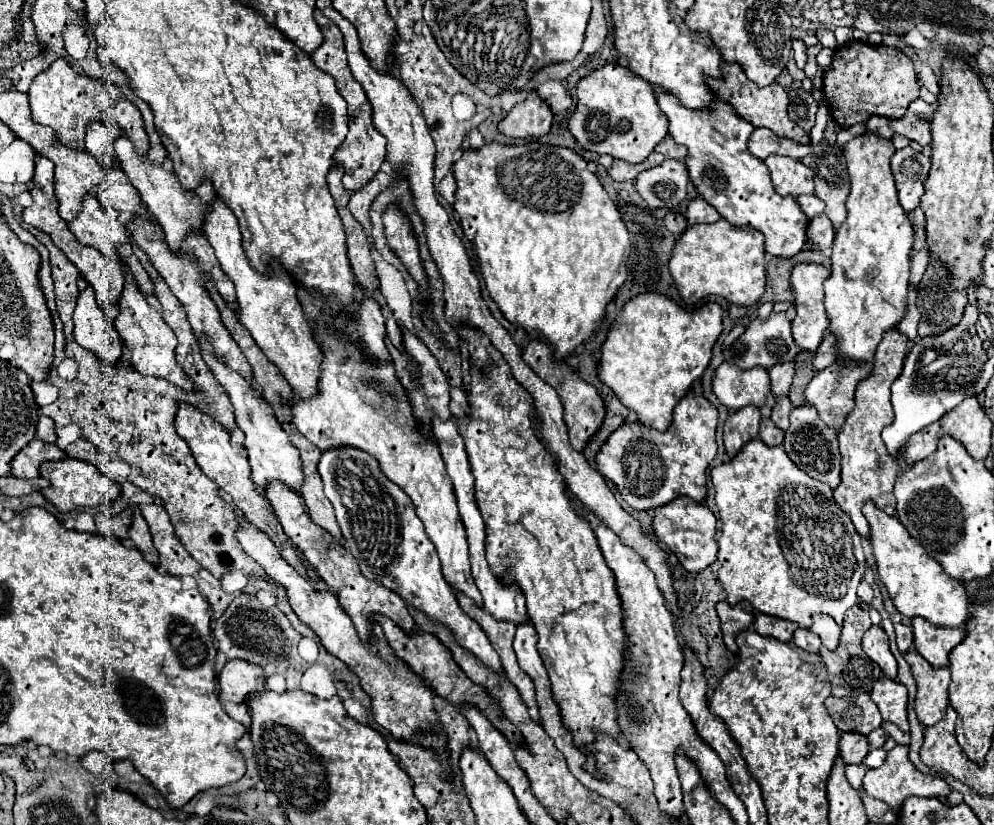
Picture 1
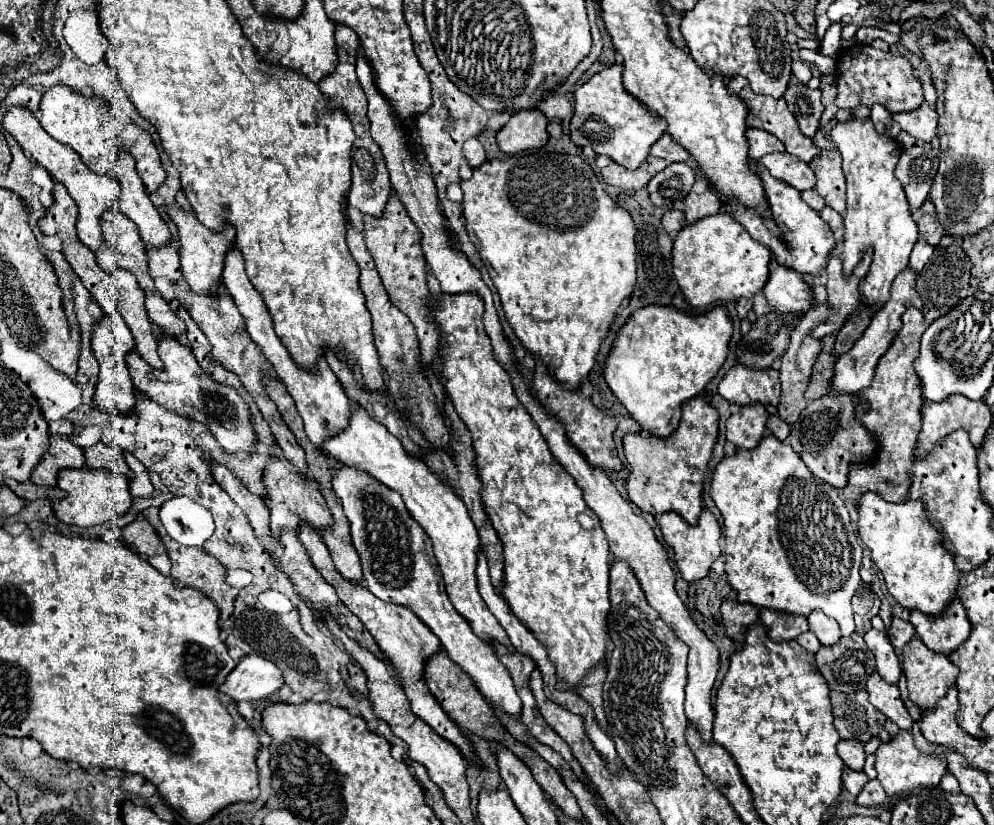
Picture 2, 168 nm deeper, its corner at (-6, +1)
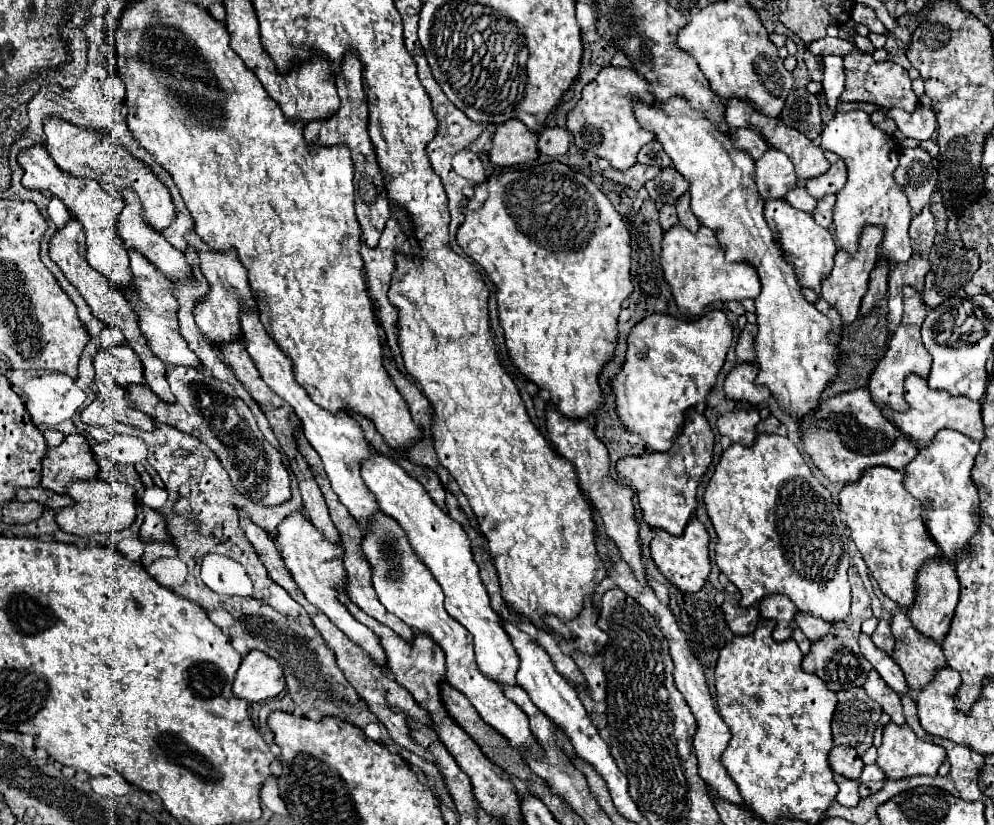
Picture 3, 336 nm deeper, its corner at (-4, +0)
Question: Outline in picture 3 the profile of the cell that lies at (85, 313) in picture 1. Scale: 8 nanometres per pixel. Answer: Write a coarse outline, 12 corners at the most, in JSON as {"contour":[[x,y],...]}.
{"contour":[[129,344],[101,348],[93,358],[97,398],[81,412],[85,424],[153,420],[131,408],[125,388],[143,382]]}

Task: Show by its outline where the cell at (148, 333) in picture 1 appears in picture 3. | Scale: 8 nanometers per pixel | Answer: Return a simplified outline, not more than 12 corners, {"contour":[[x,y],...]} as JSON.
{"contour":[[169,368],[163,402],[125,398],[205,442],[241,494],[289,500],[289,472],[249,406],[205,370]]}

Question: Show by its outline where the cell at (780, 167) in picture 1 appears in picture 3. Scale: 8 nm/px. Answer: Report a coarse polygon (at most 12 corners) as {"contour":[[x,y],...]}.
{"contour":[[769,148],[757,162],[763,198],[783,198],[801,182],[787,154]]}

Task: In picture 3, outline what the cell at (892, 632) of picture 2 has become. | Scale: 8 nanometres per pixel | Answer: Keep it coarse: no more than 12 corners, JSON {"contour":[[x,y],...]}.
{"contour":[[881,618],[871,634],[877,648],[887,654],[895,648],[891,622]]}

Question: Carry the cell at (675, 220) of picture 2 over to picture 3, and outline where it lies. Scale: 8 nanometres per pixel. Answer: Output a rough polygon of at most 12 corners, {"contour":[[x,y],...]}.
{"contour":[[673,206],[659,210],[659,224],[669,230],[677,224],[677,214]]}

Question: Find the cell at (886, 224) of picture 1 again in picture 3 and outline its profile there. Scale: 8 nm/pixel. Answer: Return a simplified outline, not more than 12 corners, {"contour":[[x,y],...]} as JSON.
{"contour":[[863,110],[839,112],[821,148],[847,166],[833,228],[855,254],[881,226],[879,256],[913,256],[911,206],[893,180],[897,144]]}

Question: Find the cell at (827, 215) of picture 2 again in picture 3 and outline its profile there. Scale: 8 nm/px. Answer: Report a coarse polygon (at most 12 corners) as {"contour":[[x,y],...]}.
{"contour":[[825,196],[813,210],[819,226],[833,226],[835,196]]}

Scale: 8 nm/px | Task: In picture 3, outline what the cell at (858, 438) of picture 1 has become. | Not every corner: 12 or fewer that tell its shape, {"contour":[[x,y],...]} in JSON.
{"contour":[[903,288],[903,320],[869,378],[877,406],[909,408],[905,378],[929,376],[927,306]]}

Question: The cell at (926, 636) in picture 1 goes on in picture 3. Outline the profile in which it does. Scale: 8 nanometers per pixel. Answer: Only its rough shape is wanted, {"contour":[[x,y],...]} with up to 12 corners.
{"contour":[[951,560],[921,568],[921,596],[907,612],[923,636],[941,644],[959,600]]}

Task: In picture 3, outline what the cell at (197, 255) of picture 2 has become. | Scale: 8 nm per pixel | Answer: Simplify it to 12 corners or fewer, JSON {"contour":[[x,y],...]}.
{"contour":[[197,250],[207,294],[193,310],[211,344],[241,334],[255,306],[235,250]]}

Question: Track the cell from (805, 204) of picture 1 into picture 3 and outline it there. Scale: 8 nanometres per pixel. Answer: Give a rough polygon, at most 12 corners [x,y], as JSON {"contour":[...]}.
{"contour":[[797,186],[785,200],[803,212],[813,212],[817,200]]}

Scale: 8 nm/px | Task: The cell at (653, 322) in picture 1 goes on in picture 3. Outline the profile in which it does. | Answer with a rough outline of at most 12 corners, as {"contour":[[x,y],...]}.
{"contour":[[723,310],[651,314],[611,380],[619,420],[673,446],[723,368]]}

